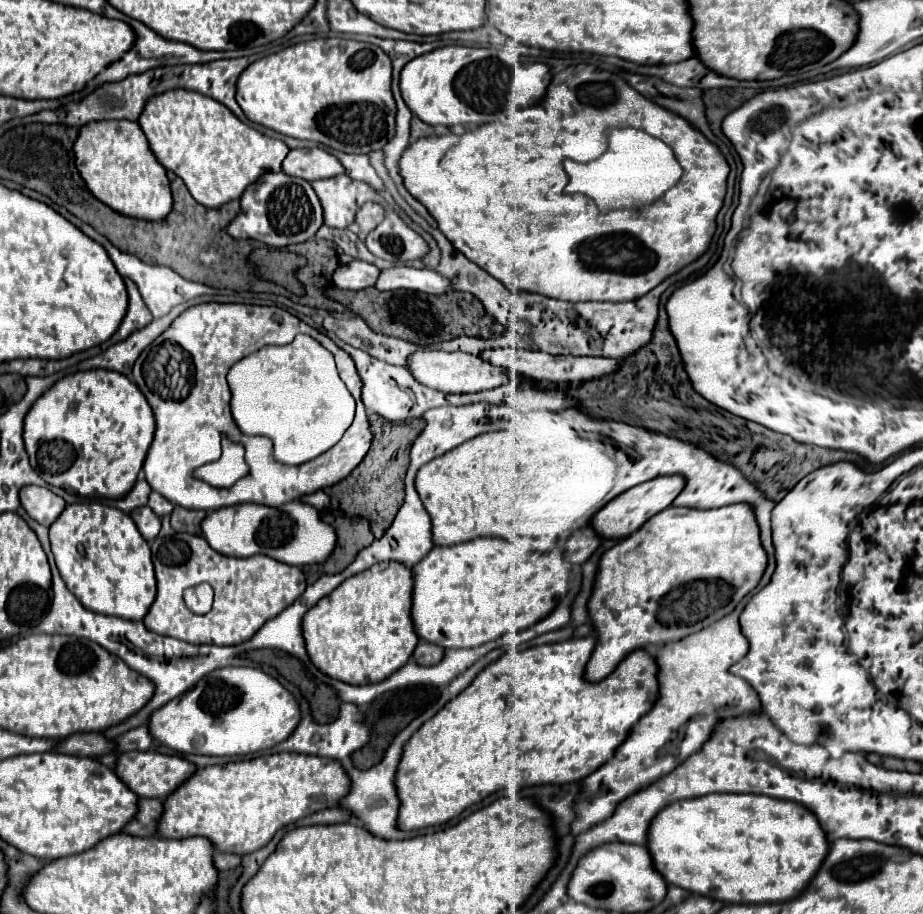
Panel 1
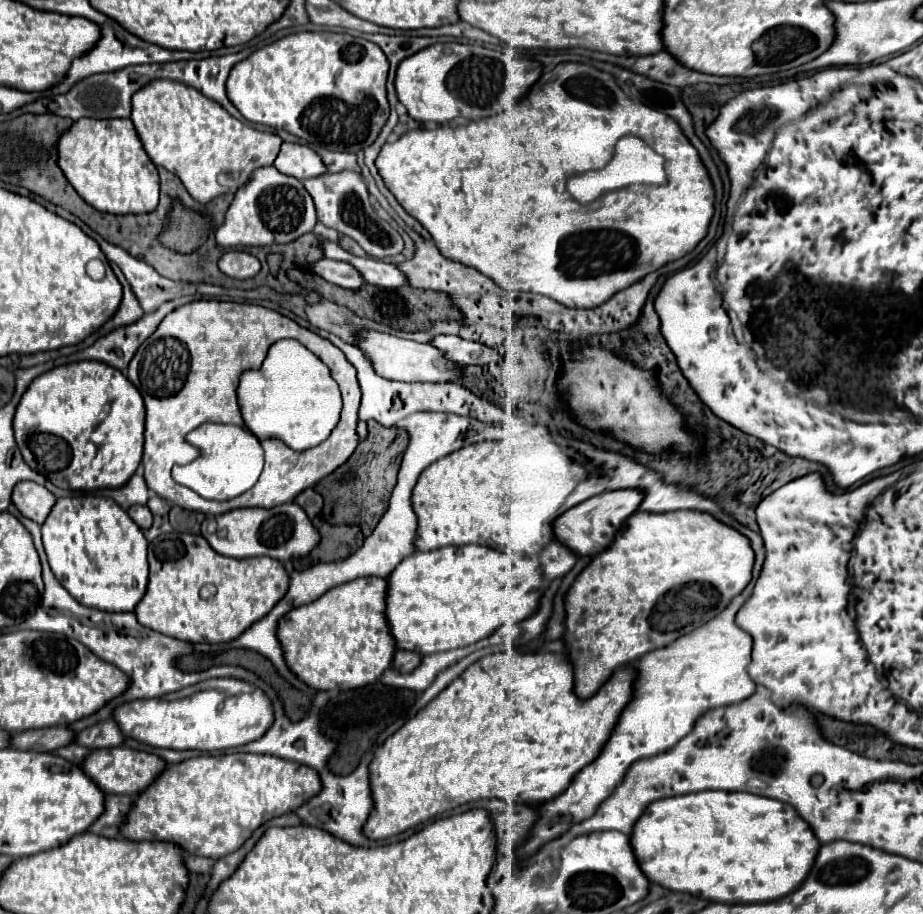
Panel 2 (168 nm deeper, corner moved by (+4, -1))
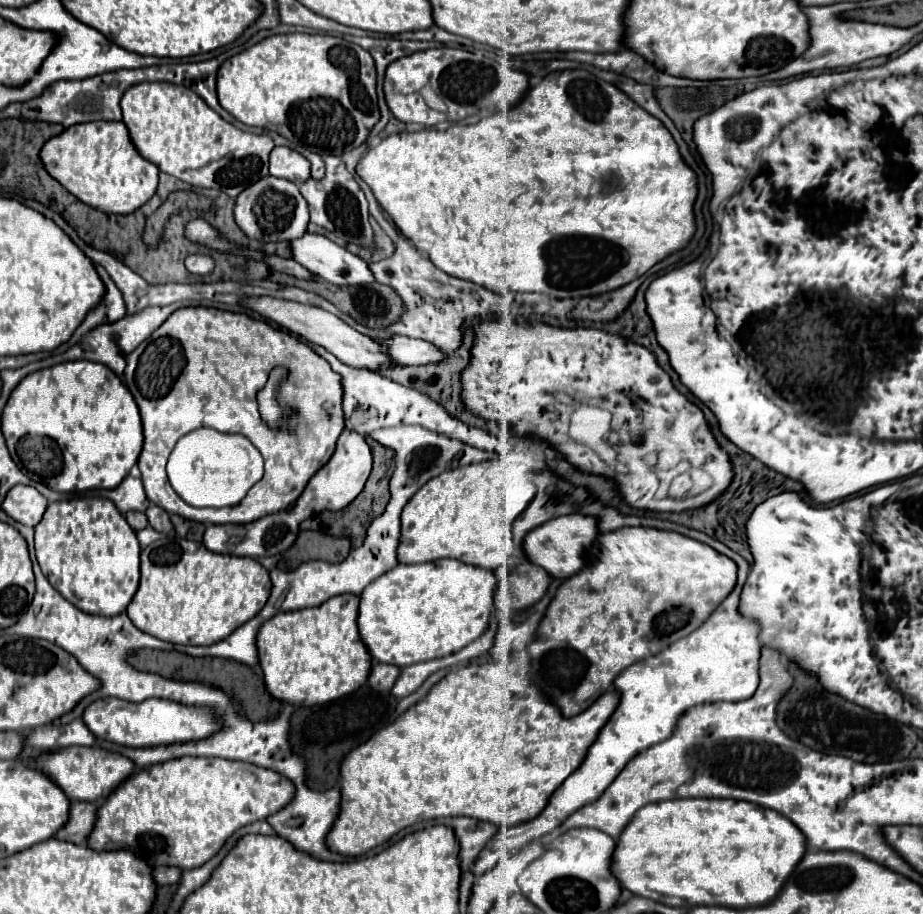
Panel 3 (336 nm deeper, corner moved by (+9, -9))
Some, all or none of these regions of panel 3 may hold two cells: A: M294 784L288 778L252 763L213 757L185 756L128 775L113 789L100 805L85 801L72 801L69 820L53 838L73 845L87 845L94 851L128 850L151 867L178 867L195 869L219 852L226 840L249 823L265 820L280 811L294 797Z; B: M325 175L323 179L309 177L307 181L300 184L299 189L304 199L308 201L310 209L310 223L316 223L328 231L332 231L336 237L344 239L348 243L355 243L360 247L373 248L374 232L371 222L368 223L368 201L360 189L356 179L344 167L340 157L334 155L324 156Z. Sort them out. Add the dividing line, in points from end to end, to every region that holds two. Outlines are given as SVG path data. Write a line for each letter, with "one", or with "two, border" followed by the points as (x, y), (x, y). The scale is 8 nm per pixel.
A: two, border (98, 805), (96, 807), (96, 821), (88, 834), (87, 844)
B: one

